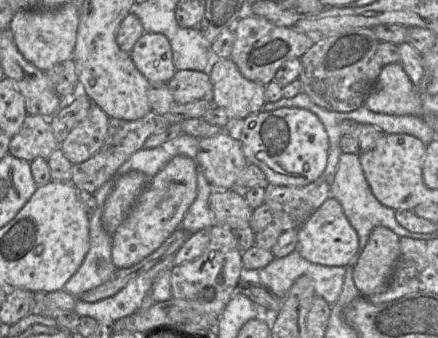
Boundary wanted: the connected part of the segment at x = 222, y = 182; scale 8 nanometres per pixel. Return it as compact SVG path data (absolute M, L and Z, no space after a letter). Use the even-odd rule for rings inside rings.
M227 132L200 138L197 162L212 185L212 192L234 189L240 173L249 163L240 141Z

